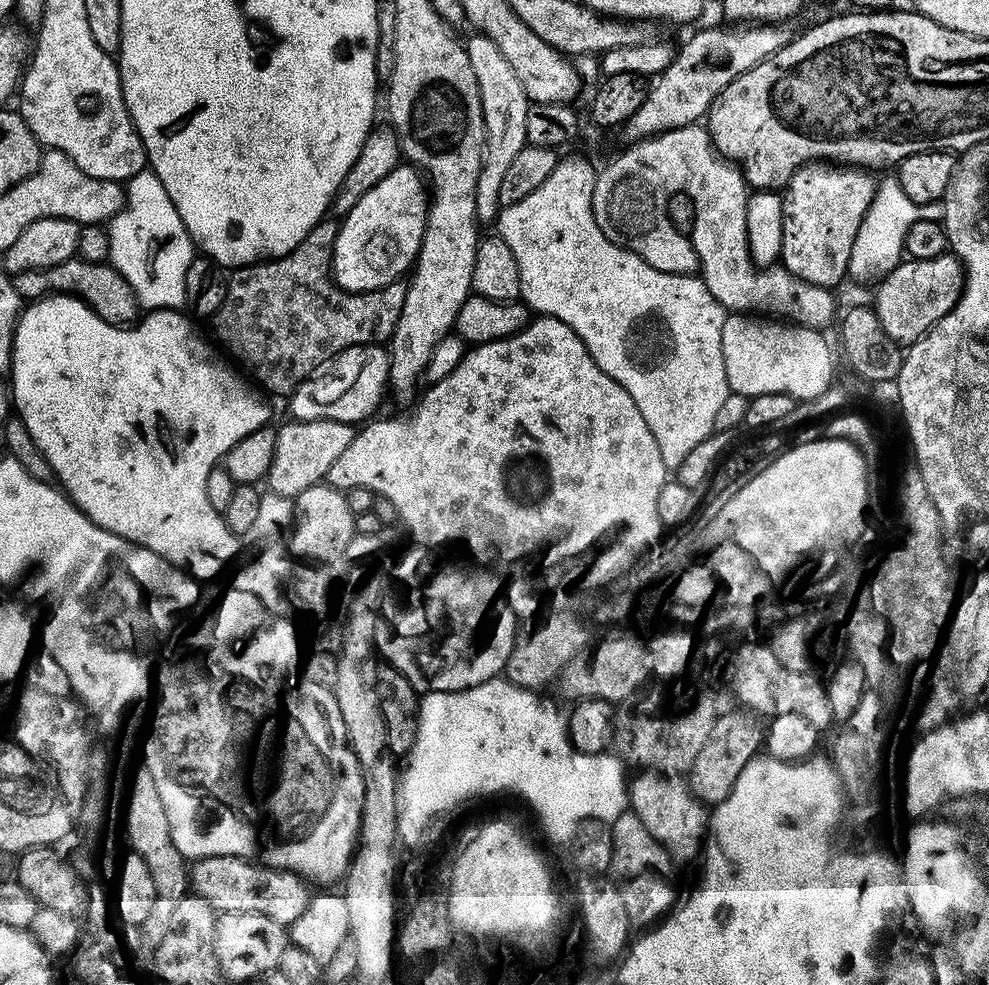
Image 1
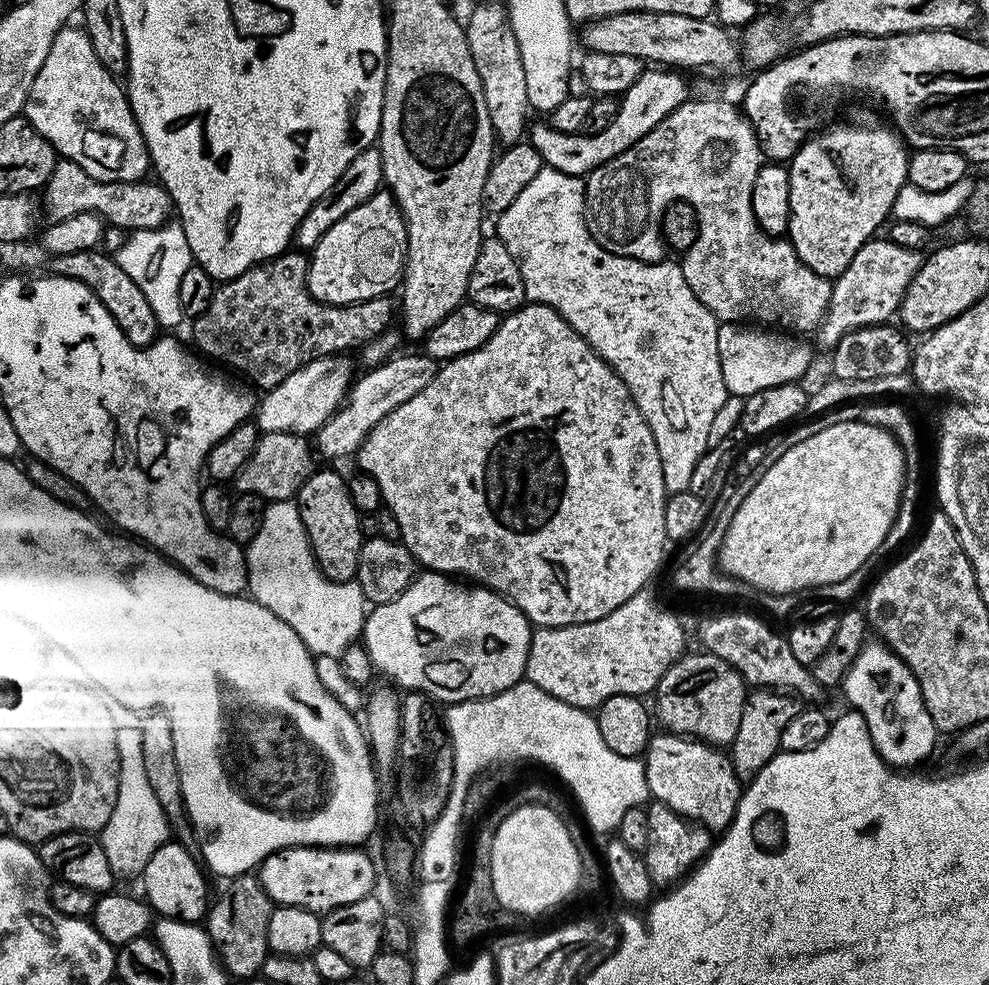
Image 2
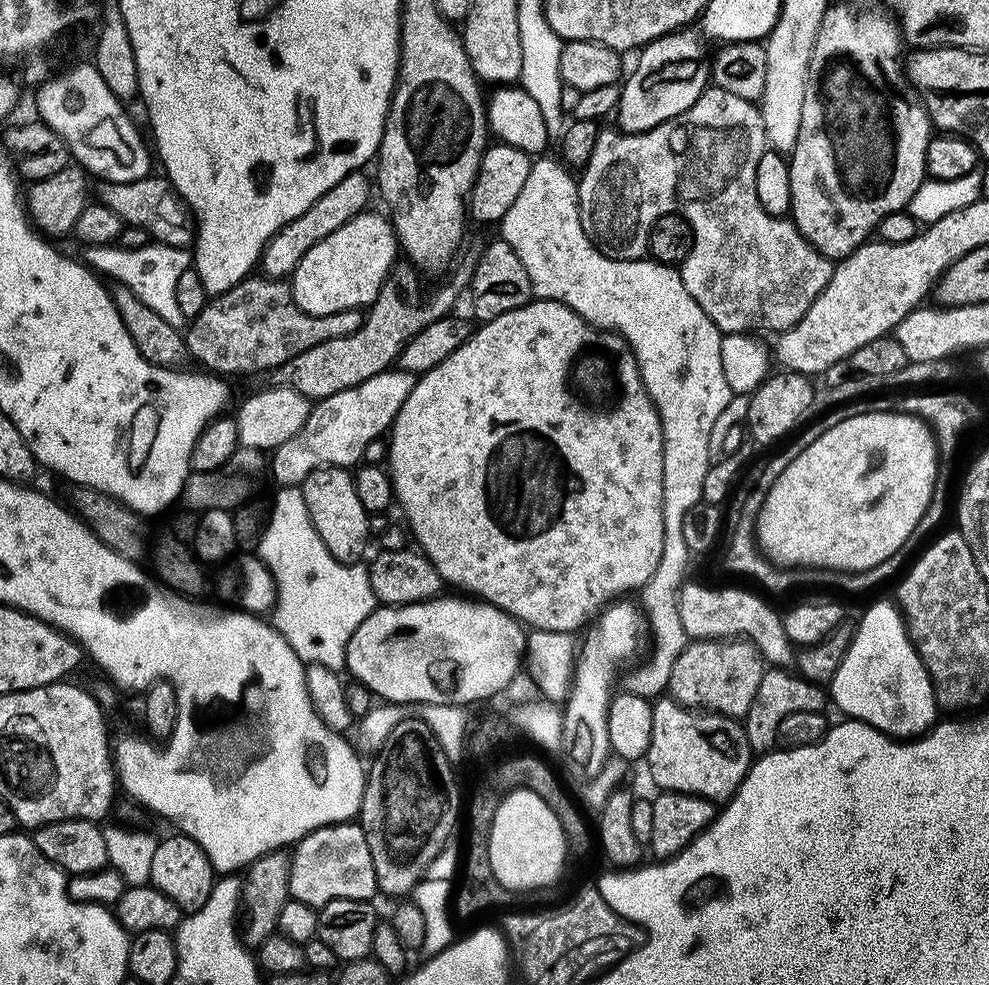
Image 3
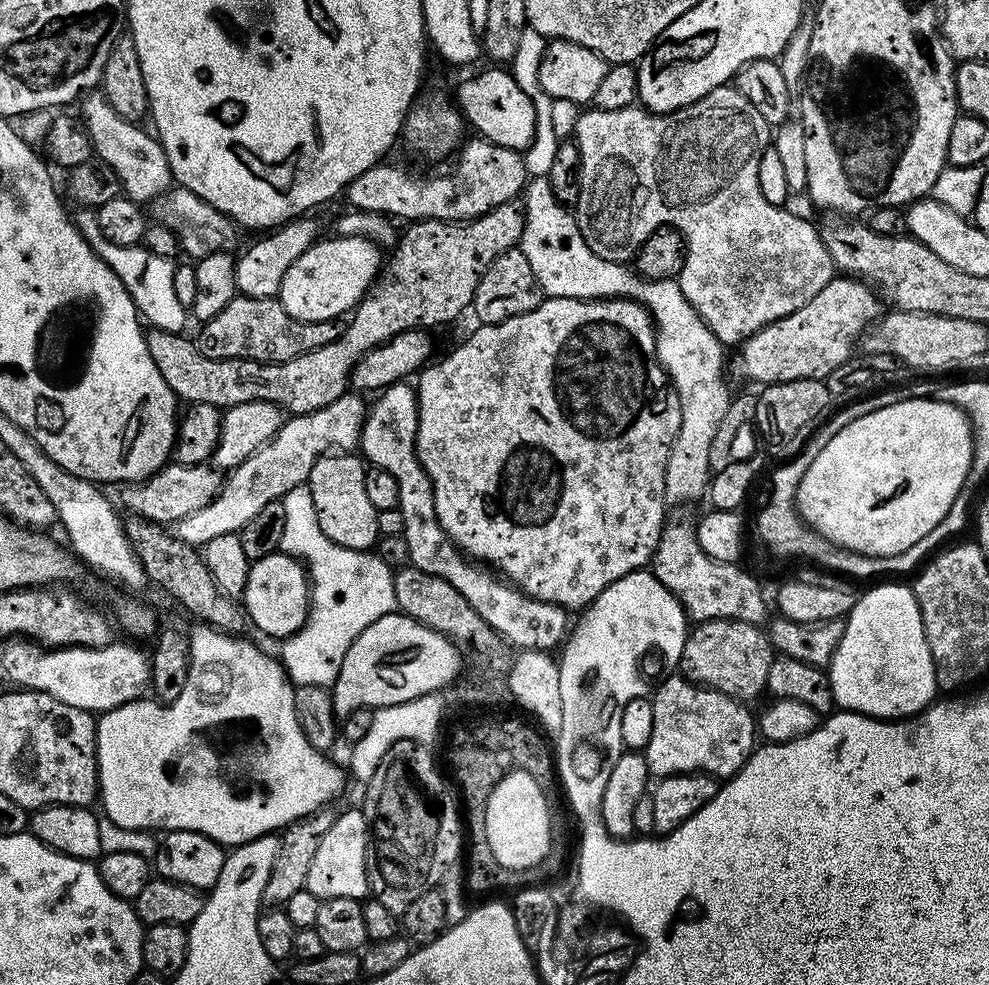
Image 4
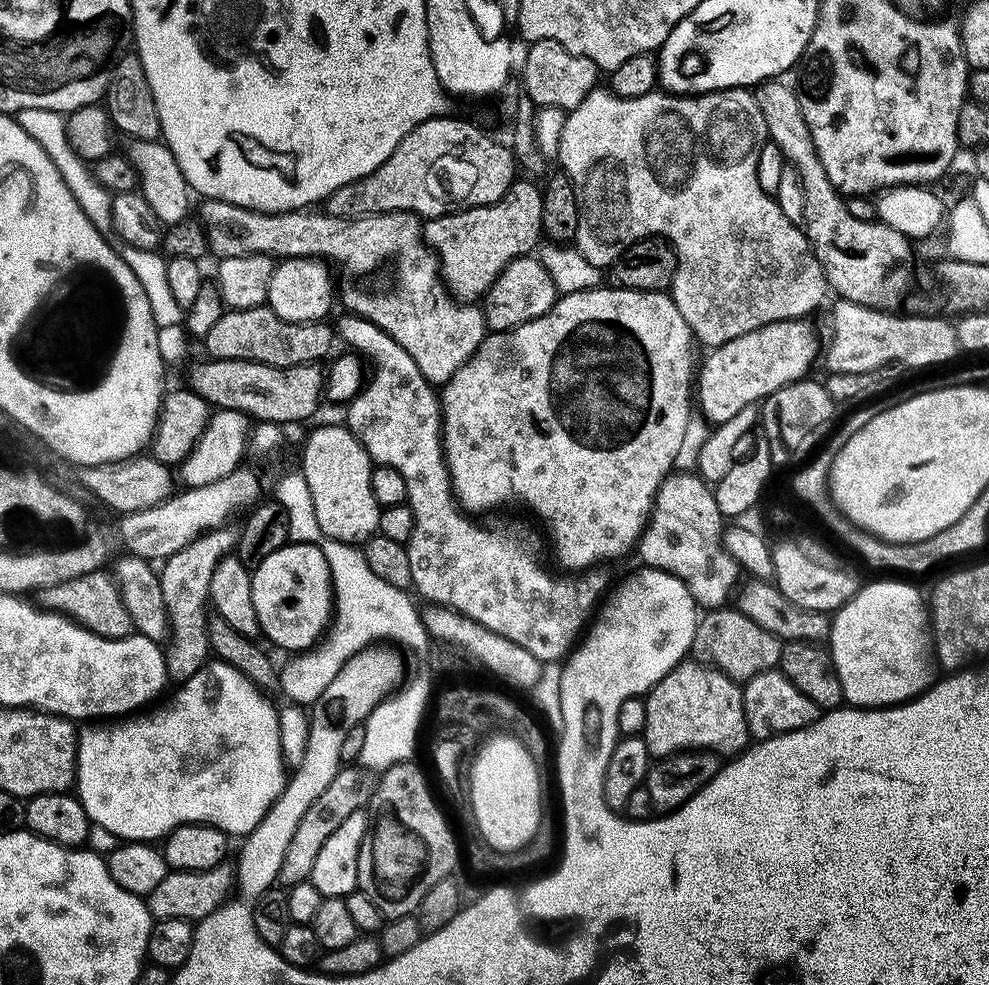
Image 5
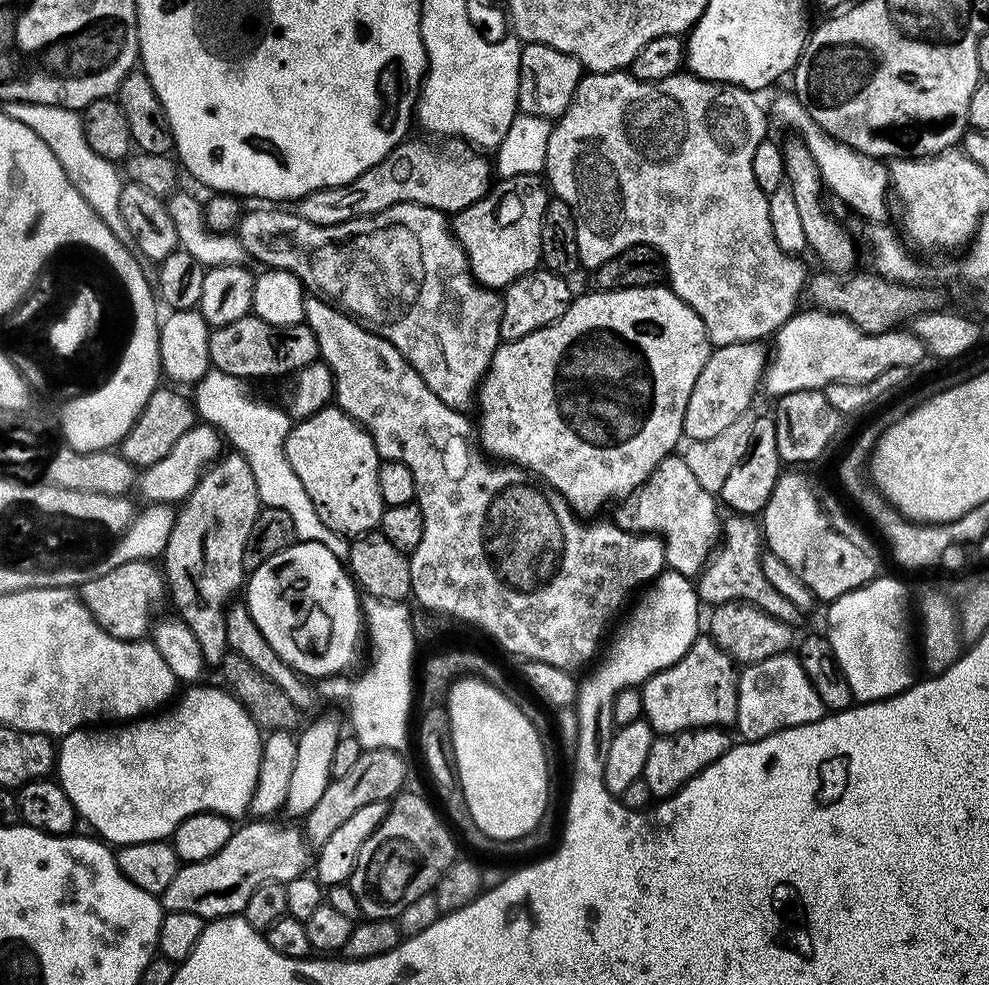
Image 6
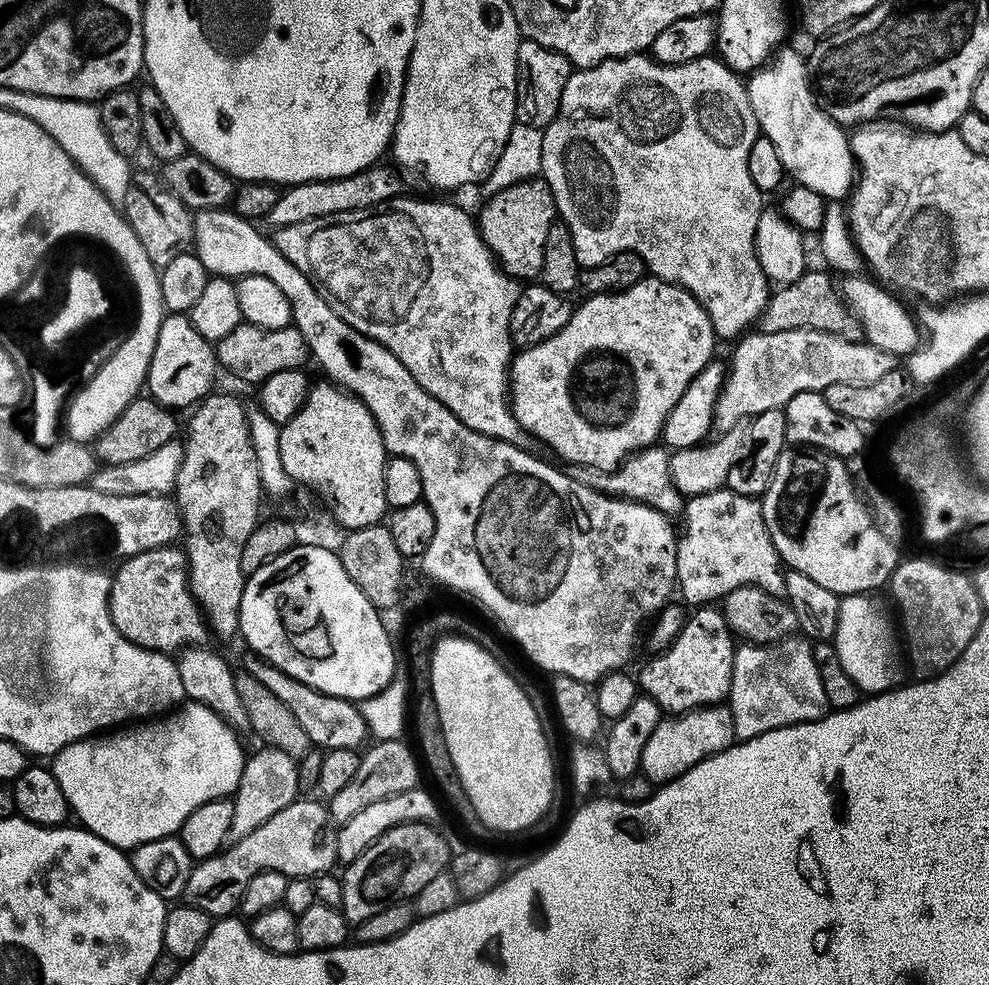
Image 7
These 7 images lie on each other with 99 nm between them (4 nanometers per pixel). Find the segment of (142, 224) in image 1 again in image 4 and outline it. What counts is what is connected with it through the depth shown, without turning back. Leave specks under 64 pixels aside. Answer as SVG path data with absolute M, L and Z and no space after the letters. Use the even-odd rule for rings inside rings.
M101 239L99 243L95 245L96 253L114 270L114 274L118 274L118 278L122 278L122 284L132 295L136 310L141 317L153 328L183 329L183 324L190 320L190 316L182 306L182 302L174 298L176 264L171 259L152 253L143 246L114 246L105 239Z

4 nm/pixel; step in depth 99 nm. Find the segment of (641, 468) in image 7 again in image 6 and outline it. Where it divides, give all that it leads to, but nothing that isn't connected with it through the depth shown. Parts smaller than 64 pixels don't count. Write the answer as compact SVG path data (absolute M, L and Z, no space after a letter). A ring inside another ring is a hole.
M683 455L667 456L650 474L650 478L631 497L628 512L632 515L631 527L641 534L655 534L664 542L664 563L669 569L689 578L699 577L704 571L708 557L712 555L722 532L722 516L716 513L718 500L713 493L702 490L694 478L690 466L686 466Z

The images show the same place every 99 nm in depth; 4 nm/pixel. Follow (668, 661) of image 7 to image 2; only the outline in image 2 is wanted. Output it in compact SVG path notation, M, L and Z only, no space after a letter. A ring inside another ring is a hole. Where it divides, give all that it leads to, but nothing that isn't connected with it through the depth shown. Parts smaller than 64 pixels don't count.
M657 731L648 741L648 751L642 757L649 797L657 804L665 804L679 816L694 820L713 834L729 828L740 801L742 782L736 777L731 755L719 747L694 740L691 736L676 736L673 732Z

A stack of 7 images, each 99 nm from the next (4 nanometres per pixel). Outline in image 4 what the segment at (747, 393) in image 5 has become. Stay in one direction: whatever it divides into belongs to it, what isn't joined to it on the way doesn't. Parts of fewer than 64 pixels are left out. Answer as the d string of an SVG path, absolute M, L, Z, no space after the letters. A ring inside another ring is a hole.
M843 274L837 275L806 306L794 310L786 318L767 324L762 330L758 330L753 336L747 337L744 343L739 345L736 356L736 372L744 380L753 380L756 386L767 386L778 382L794 382L798 378L810 378L811 380L824 380L834 370L838 370L847 360L851 360L854 349L864 333L880 319L882 315L882 300L874 291L871 284Z

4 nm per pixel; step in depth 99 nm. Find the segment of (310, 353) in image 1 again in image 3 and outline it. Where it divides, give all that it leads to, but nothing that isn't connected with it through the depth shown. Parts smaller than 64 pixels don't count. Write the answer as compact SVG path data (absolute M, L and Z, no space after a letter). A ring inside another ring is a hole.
M252 274L221 296L211 297L202 314L187 325L188 332L186 328L183 338L189 357L193 361L201 360L209 373L225 377L252 376L267 368L281 368L290 358L310 350L310 346L318 346L318 342L354 334L364 318L365 313L360 310L311 316L294 302L291 287L283 279Z

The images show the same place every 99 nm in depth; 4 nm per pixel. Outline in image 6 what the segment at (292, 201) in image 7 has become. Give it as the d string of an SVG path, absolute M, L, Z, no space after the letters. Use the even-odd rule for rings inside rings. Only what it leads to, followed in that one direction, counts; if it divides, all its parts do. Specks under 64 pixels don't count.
M448 138L435 148L432 144L423 144L420 140L405 139L390 155L382 158L366 174L354 178L354 182L314 190L306 194L301 200L295 201L294 211L297 216L306 218L306 222L314 222L314 226L334 226L338 222L353 220L359 216L373 216L395 204L421 204L445 214L455 214L466 206L478 202L488 194L490 185L494 180L494 168L483 151L477 150L473 145L459 139Z

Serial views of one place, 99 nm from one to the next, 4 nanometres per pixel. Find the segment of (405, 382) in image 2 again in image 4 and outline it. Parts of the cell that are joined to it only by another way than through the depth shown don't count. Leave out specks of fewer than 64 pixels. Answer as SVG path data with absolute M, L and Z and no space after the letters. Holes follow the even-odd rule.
M345 394L330 402L330 406L322 406L322 410L301 416L289 415L270 442L263 444L257 452L250 454L250 458L227 473L223 488L209 504L176 521L175 539L202 546L218 534L239 533L246 522L250 522L258 510L262 510L262 506L283 500L290 490L307 485L310 470L318 458L329 454L355 453L360 447L360 435L364 429L364 400L365 397L360 394Z

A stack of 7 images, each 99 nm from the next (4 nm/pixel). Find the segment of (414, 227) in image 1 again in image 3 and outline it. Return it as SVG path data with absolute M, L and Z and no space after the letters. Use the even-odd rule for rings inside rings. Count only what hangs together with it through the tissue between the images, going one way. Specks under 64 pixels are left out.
M365 210L346 226L318 242L298 262L290 277L294 302L311 316L360 310L373 304L384 279L398 260L398 241L391 219L383 211Z

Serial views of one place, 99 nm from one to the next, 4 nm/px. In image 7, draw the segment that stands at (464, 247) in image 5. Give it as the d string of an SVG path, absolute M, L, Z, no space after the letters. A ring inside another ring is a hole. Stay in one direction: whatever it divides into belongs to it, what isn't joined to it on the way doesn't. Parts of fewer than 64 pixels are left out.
M533 178L523 180L514 186L510 186L501 192L491 193L487 197L488 201L484 204L480 216L478 212L478 227L480 236L486 242L492 255L496 257L496 263L508 273L509 276L515 276L521 282L532 282L540 276L543 266L543 255L545 253L546 234L549 233L552 224L558 220L554 194L550 186L542 178Z

